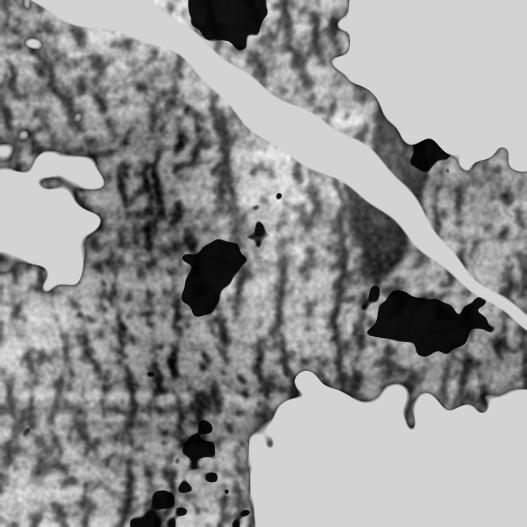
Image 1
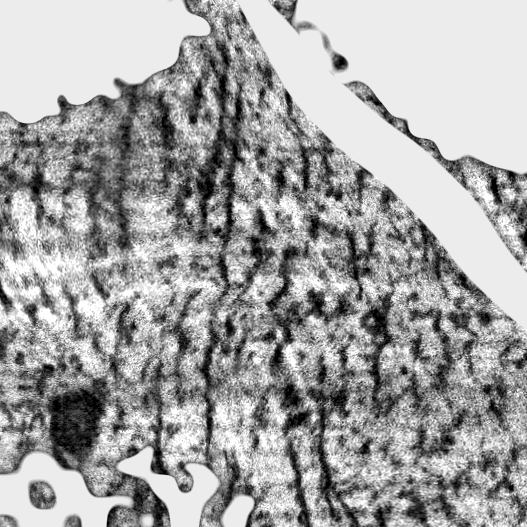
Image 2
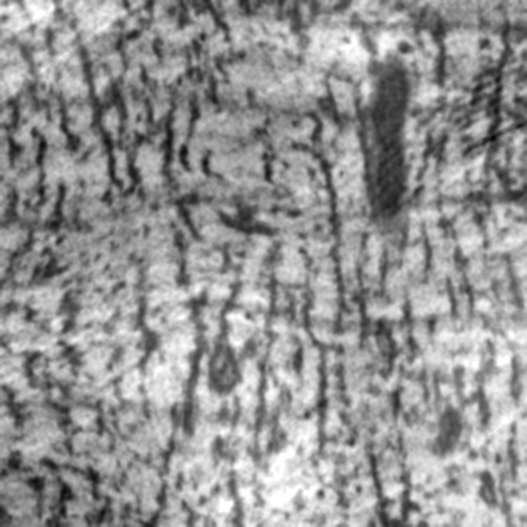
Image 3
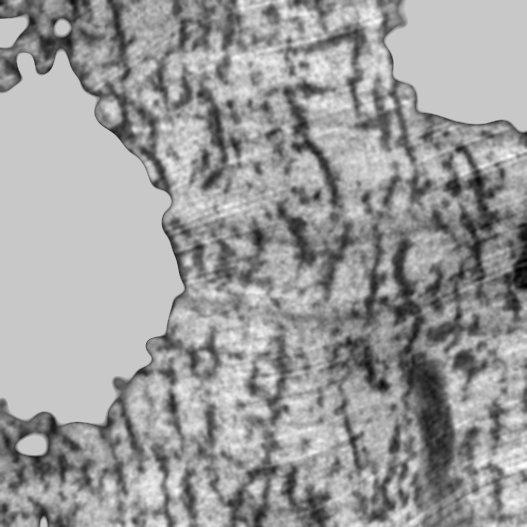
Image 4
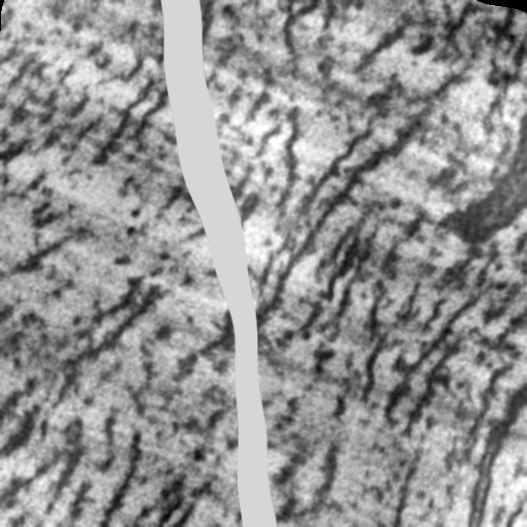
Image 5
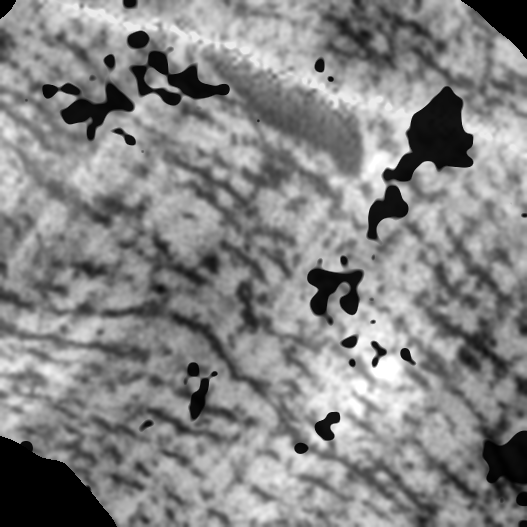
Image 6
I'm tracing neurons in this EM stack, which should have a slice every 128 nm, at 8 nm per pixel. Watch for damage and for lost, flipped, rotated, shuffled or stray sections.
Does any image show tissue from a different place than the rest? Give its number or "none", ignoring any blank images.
none

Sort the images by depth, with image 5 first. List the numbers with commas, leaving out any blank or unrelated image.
5, 4, 6, 1, 3, 2

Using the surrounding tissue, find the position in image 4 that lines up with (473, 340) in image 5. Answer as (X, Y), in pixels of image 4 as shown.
(492, 237)

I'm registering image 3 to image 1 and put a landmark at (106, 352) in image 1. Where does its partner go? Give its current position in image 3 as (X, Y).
(116, 323)

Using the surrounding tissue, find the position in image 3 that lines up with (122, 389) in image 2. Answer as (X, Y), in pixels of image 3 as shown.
(396, 370)

